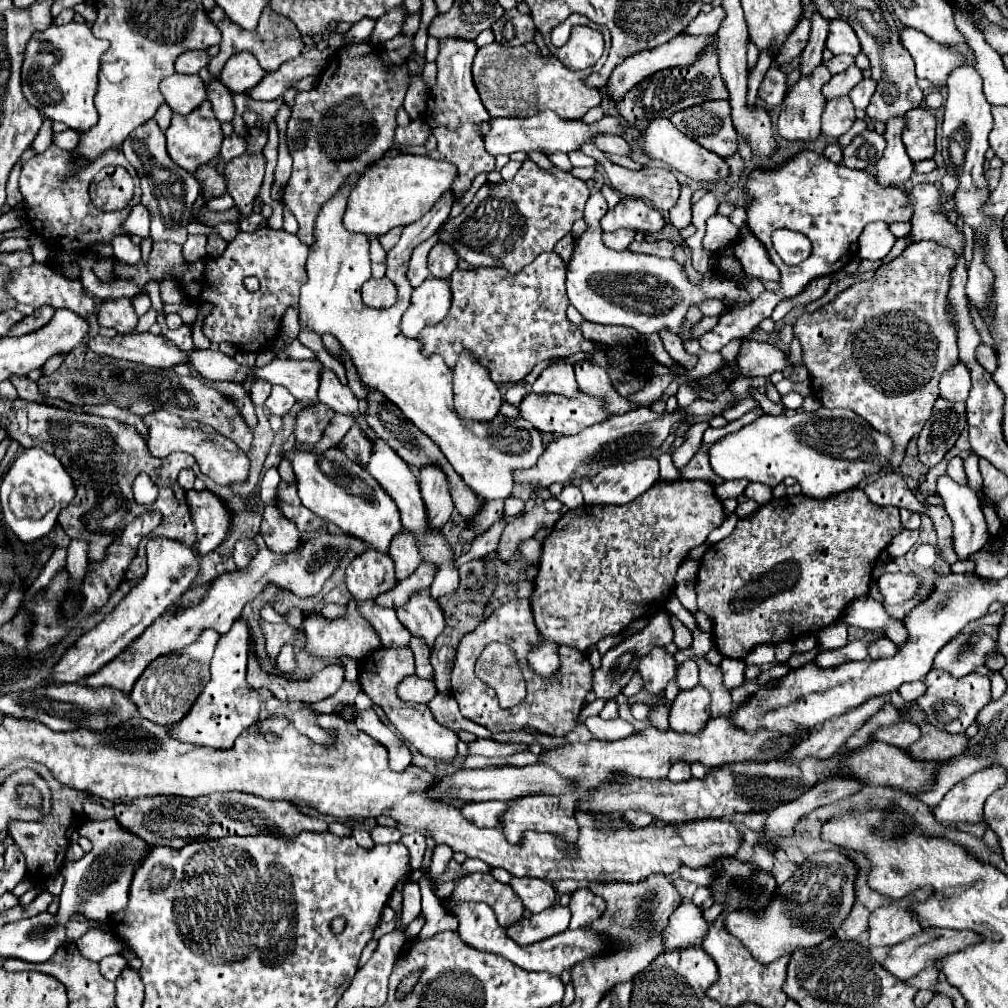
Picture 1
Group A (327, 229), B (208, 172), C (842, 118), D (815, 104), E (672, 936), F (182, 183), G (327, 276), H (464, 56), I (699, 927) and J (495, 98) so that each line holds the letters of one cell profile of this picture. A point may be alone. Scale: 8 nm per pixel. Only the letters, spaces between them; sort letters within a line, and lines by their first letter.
A G
B
C
D
E I
F
H
J

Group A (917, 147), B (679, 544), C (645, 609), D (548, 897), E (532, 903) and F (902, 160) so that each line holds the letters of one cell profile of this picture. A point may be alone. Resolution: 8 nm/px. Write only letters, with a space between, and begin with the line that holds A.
A
B C
D E
F

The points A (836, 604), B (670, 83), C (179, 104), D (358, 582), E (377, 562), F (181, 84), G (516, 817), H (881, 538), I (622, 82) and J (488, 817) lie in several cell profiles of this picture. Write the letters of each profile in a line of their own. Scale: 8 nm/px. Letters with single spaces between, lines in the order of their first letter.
A H
B
C F
D E
G
I
J

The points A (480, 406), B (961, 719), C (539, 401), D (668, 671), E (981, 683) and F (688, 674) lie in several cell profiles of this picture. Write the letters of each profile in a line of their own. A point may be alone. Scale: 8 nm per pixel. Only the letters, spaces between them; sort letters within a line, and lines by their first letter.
A
B E
C
D
F

